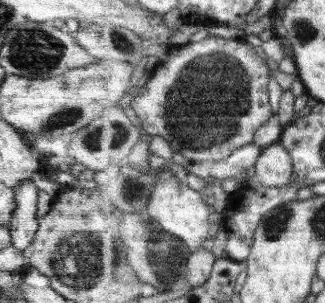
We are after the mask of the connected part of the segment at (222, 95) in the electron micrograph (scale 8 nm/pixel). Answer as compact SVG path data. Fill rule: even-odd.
M212 36L198 42L170 46L170 57L162 62L151 80L142 78L132 112L150 135L161 135L172 142L177 151L193 160L221 160L237 149L254 144L258 130L277 116L270 97L274 72L256 47L242 39Z

